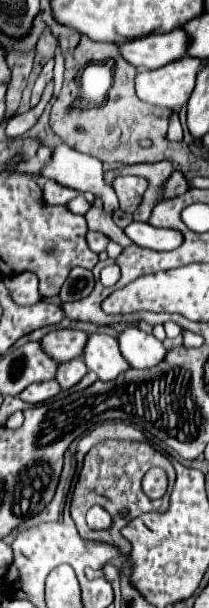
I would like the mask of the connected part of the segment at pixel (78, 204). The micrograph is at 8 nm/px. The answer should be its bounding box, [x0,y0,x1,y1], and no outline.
[68,196,90,214]

